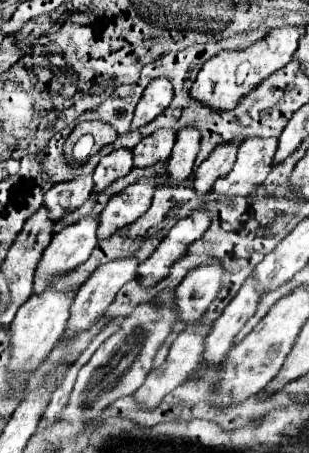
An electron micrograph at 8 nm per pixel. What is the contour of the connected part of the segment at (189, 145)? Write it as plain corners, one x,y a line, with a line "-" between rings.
193,123
185,125
177,133
177,141
175,141
173,153
169,157
169,167
167,167
169,183
181,183
191,175
193,161
199,151
199,143
201,143
201,133
197,131

